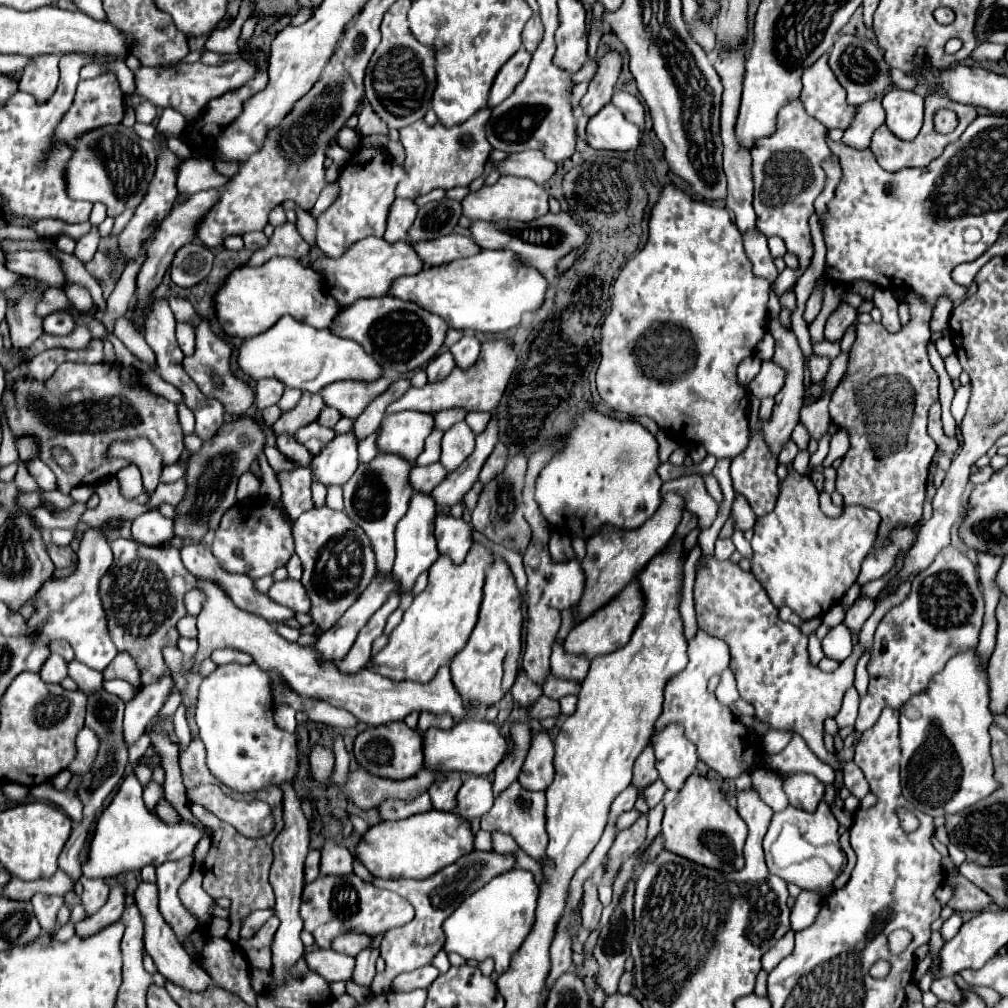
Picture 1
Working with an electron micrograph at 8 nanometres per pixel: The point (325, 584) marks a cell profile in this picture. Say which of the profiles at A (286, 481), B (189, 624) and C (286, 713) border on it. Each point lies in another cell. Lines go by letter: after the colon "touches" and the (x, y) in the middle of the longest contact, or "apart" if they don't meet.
A: touches (304, 512)
B: apart
C: apart

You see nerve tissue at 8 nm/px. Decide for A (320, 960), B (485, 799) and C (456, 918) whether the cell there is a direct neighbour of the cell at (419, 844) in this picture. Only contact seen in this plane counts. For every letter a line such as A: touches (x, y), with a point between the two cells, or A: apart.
A: apart
B: touches (461, 817)
C: apart

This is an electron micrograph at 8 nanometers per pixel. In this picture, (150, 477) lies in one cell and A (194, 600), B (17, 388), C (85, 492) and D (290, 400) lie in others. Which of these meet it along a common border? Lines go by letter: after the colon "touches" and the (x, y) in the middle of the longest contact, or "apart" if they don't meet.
A: apart
B: touches (132, 440)
C: apart
D: apart

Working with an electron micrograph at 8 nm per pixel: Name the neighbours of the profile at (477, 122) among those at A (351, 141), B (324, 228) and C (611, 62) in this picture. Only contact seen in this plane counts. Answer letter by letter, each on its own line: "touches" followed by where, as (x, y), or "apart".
A: apart
B: touches (399, 181)
C: apart

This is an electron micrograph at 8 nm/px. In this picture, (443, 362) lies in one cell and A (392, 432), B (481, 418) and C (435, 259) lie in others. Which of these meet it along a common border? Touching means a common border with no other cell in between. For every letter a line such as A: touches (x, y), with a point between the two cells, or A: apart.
A: apart
B: apart
C: apart

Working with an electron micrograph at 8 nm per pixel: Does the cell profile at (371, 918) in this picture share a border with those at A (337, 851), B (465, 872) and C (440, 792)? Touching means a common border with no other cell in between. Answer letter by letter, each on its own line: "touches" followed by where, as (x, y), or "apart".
A: touches (336, 874)
B: touches (404, 899)
C: apart

